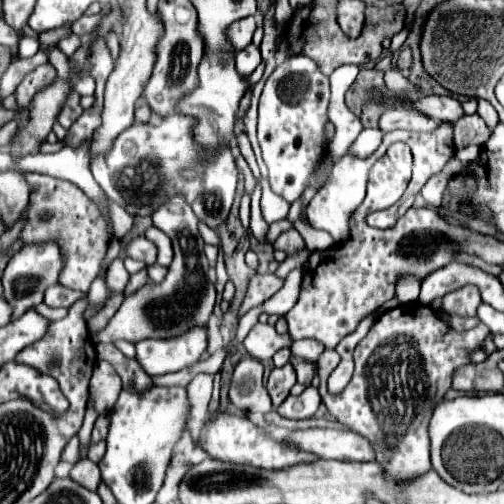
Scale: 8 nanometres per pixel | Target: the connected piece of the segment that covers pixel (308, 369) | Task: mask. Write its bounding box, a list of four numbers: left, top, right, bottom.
[291,356,315,386]

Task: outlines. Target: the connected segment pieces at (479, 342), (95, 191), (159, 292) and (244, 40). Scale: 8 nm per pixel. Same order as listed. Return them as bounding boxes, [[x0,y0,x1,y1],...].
[[319,302,489,478],[21,138,105,210],[97,192,217,344],[229,16,257,50]]

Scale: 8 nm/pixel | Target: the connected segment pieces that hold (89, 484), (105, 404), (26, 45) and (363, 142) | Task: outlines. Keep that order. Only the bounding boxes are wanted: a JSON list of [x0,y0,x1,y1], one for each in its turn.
[[71,458,101,492],[89,360,121,414],[19,38,39,58],[349,128,383,158]]

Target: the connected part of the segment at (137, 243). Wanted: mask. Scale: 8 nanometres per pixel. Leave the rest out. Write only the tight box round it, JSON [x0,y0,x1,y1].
[125,236,157,266]

